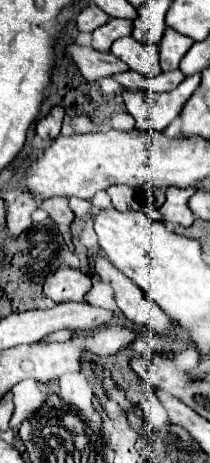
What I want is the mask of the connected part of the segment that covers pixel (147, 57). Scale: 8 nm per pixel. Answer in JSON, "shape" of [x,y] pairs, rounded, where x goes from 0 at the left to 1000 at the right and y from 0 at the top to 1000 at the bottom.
{"shape":[[[610,78],[552,86],[524,112],[686,164],[743,164],[771,156],[752,138],[752,99],[733,95],[667,95],[648,82]]]}

